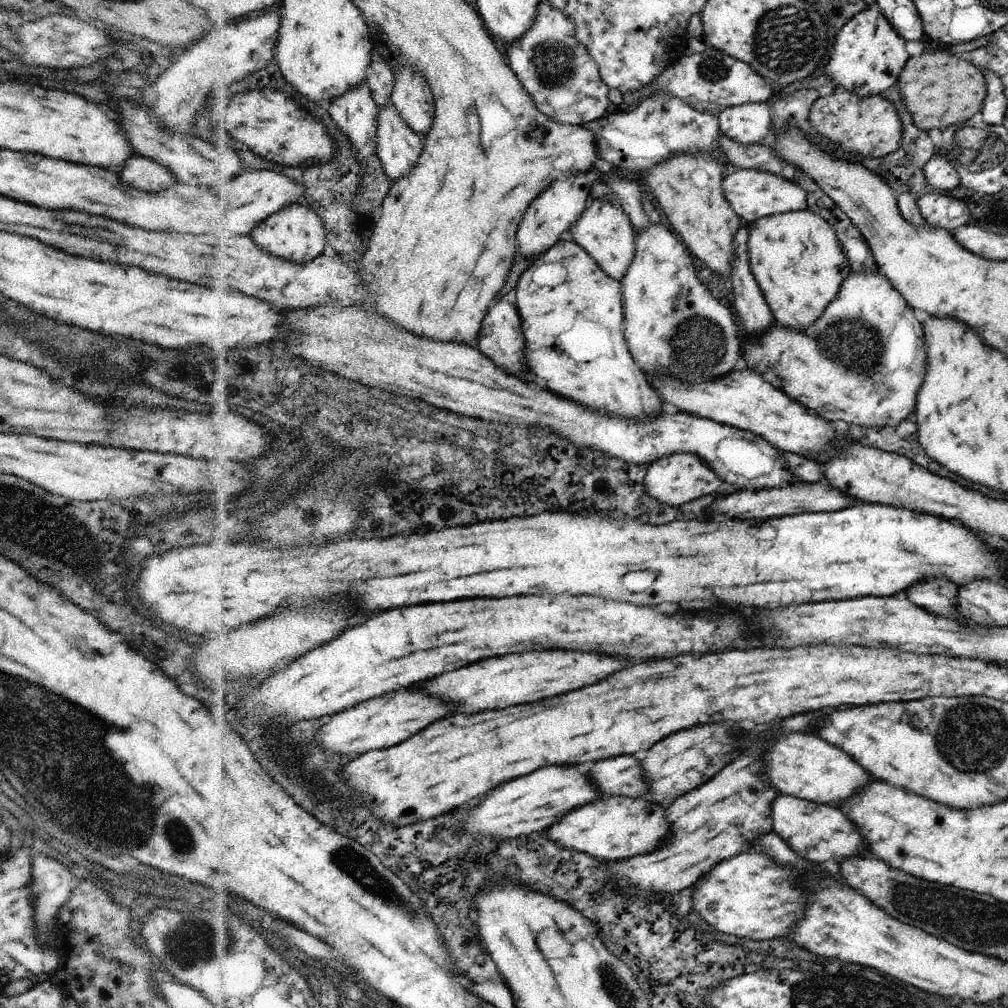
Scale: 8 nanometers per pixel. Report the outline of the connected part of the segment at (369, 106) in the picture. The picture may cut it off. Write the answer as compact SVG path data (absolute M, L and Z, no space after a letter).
M366 81L330 104L332 119L340 126L362 159L372 160L377 154L379 105Z

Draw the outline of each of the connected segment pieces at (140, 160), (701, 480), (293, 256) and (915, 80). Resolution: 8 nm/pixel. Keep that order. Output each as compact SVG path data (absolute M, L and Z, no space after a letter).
M128 157L120 172L122 182L135 189L156 193L166 190L176 182L175 174L150 157Z
M676 453L654 461L647 466L646 492L660 504L685 506L690 501L718 493L726 488L722 479L695 454Z
M306 202L294 203L268 217L252 232L253 239L270 254L290 259L294 262L312 262L325 253L329 242L329 232L325 220Z
M943 50L924 51L913 56L904 65L897 84L914 124L923 132L970 120L983 110L988 94L988 82L982 68L974 66L967 56Z

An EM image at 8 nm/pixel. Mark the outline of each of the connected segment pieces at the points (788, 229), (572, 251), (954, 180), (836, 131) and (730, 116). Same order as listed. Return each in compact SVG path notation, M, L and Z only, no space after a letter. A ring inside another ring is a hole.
M808 208L759 218L758 221L748 224L748 229L747 253L751 273L772 311L774 322L783 327L803 331L831 304L831 300L839 292L839 286L852 271L836 230L824 217Z
M566 240L552 245L522 273L515 290L525 343L528 344L525 352L532 350L532 362L527 362L527 367L536 383L553 395L574 401L577 405L598 408L598 412L633 421L648 421L668 407L659 390L648 386L644 374L638 370L626 348L627 340L624 340L622 332L625 322L620 280L612 278L579 243Z
M936 150L930 153L922 172L924 172L927 184L933 186L936 191L948 192L948 190L954 190L961 183L956 168L945 159L944 155L936 153Z
M842 86L824 97L818 97L809 110L809 121L822 136L826 136L840 144L851 154L864 154L864 156L888 156L896 154L903 140L903 123L898 108L880 94L860 96Z
M744 103L719 114L719 130L735 143L753 145L768 134L773 120L771 103Z

